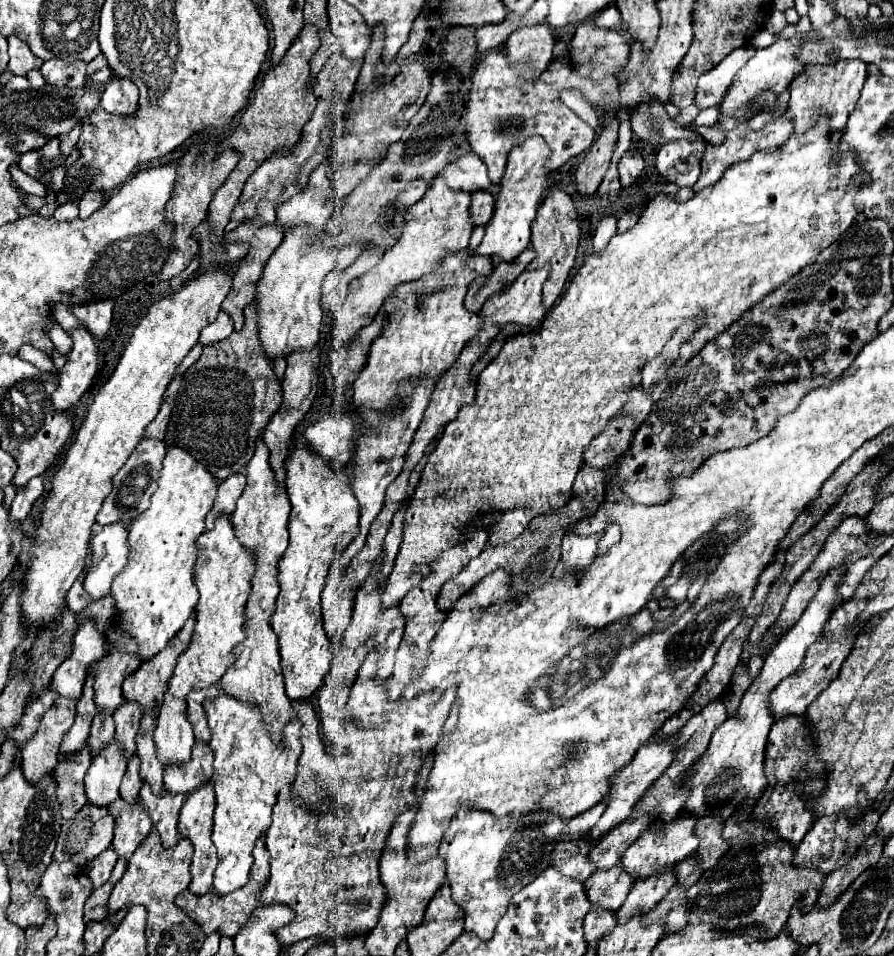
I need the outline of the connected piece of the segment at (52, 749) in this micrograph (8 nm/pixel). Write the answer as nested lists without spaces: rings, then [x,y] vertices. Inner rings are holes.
[[[56,699],[54,705],[40,719],[38,731],[24,743],[22,769],[28,781],[38,781],[44,773],[56,769],[60,755],[60,741],[72,727],[76,717],[76,699]]]

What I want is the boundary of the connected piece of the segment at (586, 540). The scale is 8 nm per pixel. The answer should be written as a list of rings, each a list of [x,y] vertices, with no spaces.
[[[568,533],[562,539],[562,561],[564,565],[572,565],[572,569],[584,569],[588,561],[596,555],[600,535],[590,535],[590,537],[578,537]]]

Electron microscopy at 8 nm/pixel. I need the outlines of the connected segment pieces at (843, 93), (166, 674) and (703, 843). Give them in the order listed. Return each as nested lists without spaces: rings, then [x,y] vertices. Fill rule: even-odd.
[[[840,59],[834,63],[832,69],[808,67],[788,87],[790,91],[788,117],[794,119],[794,133],[800,135],[808,131],[810,125],[816,123],[820,109],[824,109],[830,115],[830,133],[840,133],[848,121],[850,111],[856,107],[866,77],[868,77],[868,65],[862,59]]]
[[[194,615],[186,621],[186,625],[180,629],[180,633],[176,637],[172,637],[172,641],[168,641],[168,647],[164,649],[164,653],[154,655],[152,659],[144,661],[132,675],[126,677],[122,691],[124,691],[124,699],[134,699],[138,701],[144,711],[150,711],[154,701],[162,701],[164,691],[168,689],[168,681],[172,677],[172,669],[176,665],[176,657],[188,647],[188,641],[192,637],[192,629],[194,629]]]
[[[714,815],[700,817],[700,821],[696,823],[696,835],[700,837],[698,855],[702,869],[712,869],[720,861],[720,857],[730,849],[728,841],[722,837],[722,829],[724,829],[722,819]]]

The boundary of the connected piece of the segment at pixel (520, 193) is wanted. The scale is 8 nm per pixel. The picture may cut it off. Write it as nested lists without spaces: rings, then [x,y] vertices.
[[[528,137],[522,145],[516,145],[508,155],[506,173],[502,177],[502,191],[496,197],[496,211],[492,221],[486,225],[486,235],[474,253],[480,255],[500,255],[504,261],[512,261],[520,255],[530,243],[530,227],[536,219],[542,193],[548,187],[550,171],[546,169],[546,161],[552,151],[542,137]]]

